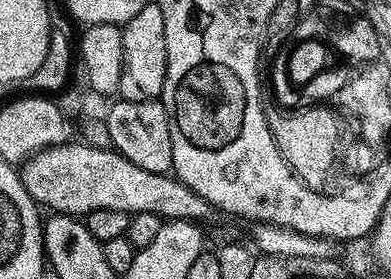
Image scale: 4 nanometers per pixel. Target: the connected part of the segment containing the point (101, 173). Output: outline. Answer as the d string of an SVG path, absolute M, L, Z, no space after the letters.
M72 140L34 154L22 163L19 179L25 184L29 196L40 207L56 214L85 216L97 212L97 208L113 208L113 212L140 214L153 212L164 220L182 220L204 224L208 222L217 230L226 244L241 244L254 251L256 255L269 256L313 256L315 259L336 257L336 243L330 238L305 236L277 225L252 222L250 225L242 218L235 218L229 212L218 210L209 200L197 196L185 183L171 174L145 172L137 168L125 156L113 148L88 146L82 140Z

